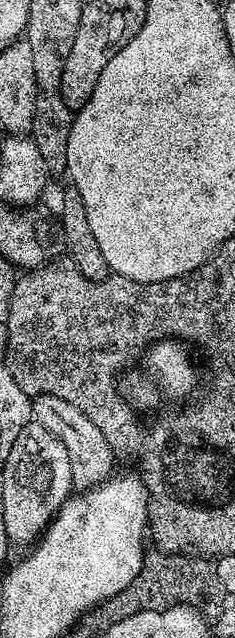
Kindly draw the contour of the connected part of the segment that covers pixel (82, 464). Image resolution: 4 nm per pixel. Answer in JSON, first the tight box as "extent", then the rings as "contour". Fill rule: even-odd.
{"extent":[31,394,117,491],"contour":[[[36,394],[31,398],[31,413],[34,421],[41,424],[41,428],[53,432],[53,436],[57,436],[61,440],[61,444],[65,444],[65,448],[69,452],[71,485],[76,491],[91,490],[112,477],[113,471],[116,469],[114,466],[117,455],[111,449],[109,440],[105,440],[101,428],[97,428],[97,424],[93,424],[93,420],[89,420],[89,416],[85,416],[85,412],[81,412],[81,408],[69,404],[69,400],[59,399],[58,396]]]}

